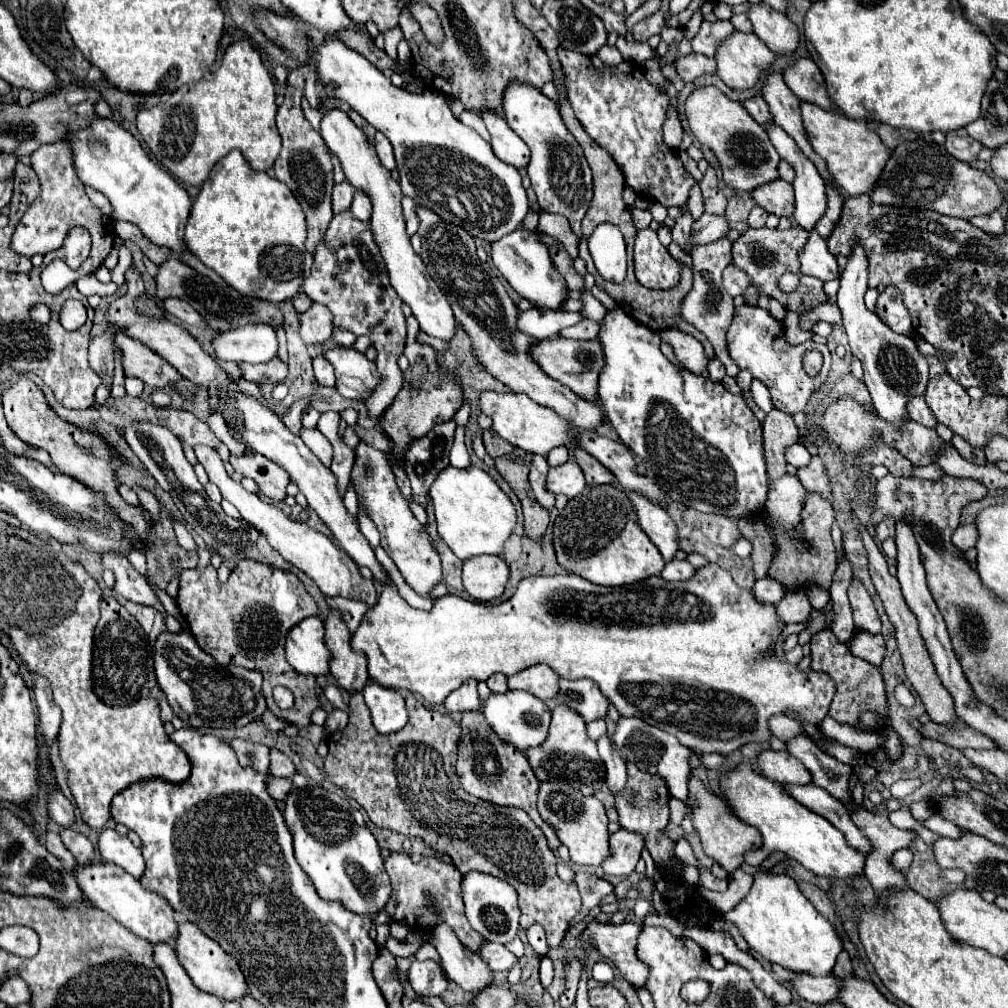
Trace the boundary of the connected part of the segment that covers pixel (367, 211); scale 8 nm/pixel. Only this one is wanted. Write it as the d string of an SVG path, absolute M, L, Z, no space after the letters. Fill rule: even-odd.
M363 192L355 194L353 204L351 204L351 214L361 222L367 222L371 218L371 202Z

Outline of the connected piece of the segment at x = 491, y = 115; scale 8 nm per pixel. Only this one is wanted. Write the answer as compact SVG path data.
M483 110L481 118L491 134L491 148L493 154L515 168L525 168L529 164L529 148L525 142L507 126L505 118L501 114L495 114L495 110Z

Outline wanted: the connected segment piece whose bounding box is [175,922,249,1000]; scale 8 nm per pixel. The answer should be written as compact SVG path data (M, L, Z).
M191 922L179 924L177 938L175 938L175 952L177 952L179 964L185 966L189 978L201 990L215 994L223 1000L241 1000L245 994L249 994L245 978L237 966L237 960L231 958L229 954L225 954L221 950L221 946L217 942L213 942L209 936L205 936L195 924L191 924Z

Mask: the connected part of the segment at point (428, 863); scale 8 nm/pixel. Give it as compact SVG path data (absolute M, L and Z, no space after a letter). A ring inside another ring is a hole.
M393 852L385 860L385 870L391 878L391 898L387 900L385 912L395 922L403 922L413 928L433 928L435 916L427 910L427 904L433 900L435 906L441 910L441 918L455 930L457 938L463 942L465 948L477 952L485 938L481 938L475 930L471 930L465 912L463 912L463 898L461 898L461 874L459 874L459 888L457 888L457 868L447 862L439 862L433 858L423 858L419 864L413 864L405 852Z

